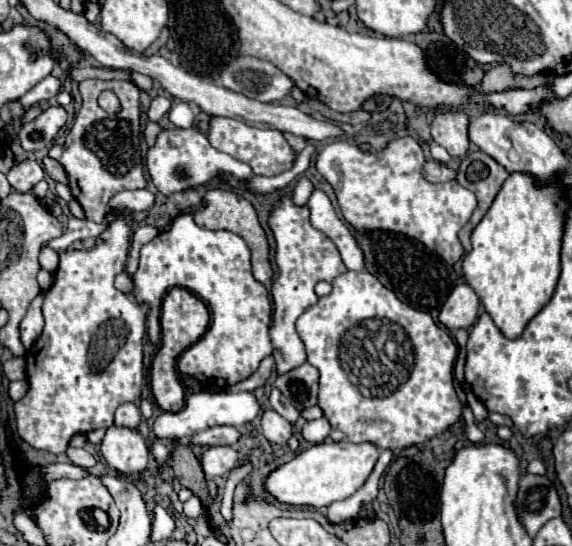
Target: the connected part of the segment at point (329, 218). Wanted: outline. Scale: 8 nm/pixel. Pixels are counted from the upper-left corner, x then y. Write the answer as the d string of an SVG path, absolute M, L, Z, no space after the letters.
M316 188L308 200L308 208L310 208L310 222L314 228L326 232L334 244L338 246L344 264L348 266L348 270L356 270L356 272L364 272L364 256L362 256L362 248L358 248L358 242L354 240L350 226L346 222L342 222L336 214L336 210L332 208L330 198L326 196L324 190Z

